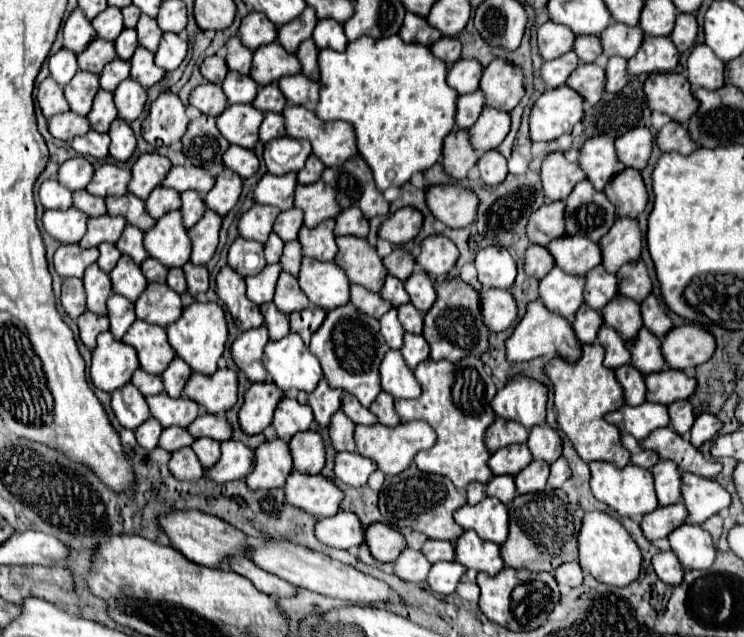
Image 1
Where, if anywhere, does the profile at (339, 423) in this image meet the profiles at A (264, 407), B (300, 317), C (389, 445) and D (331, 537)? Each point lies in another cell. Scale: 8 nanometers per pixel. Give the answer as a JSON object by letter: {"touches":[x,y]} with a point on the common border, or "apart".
{"A":"apart","B":"apart","C":{"touches":[353,438]},"D":"apart"}

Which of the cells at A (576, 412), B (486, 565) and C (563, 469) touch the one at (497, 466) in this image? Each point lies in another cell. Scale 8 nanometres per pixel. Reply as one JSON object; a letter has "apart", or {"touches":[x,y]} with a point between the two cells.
{"A":"apart","B":"apart","C":"apart"}

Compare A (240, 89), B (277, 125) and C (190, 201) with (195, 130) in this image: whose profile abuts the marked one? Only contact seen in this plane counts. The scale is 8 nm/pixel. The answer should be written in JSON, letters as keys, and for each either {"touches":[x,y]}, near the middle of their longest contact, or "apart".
{"A":"apart","B":"apart","C":"apart"}

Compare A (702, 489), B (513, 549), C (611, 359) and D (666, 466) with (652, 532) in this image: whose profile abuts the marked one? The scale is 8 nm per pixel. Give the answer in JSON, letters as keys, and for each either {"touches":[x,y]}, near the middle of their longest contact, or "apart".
{"A":{"touches":[685,509]},"B":"apart","C":"apart","D":{"touches":[669,504]}}

